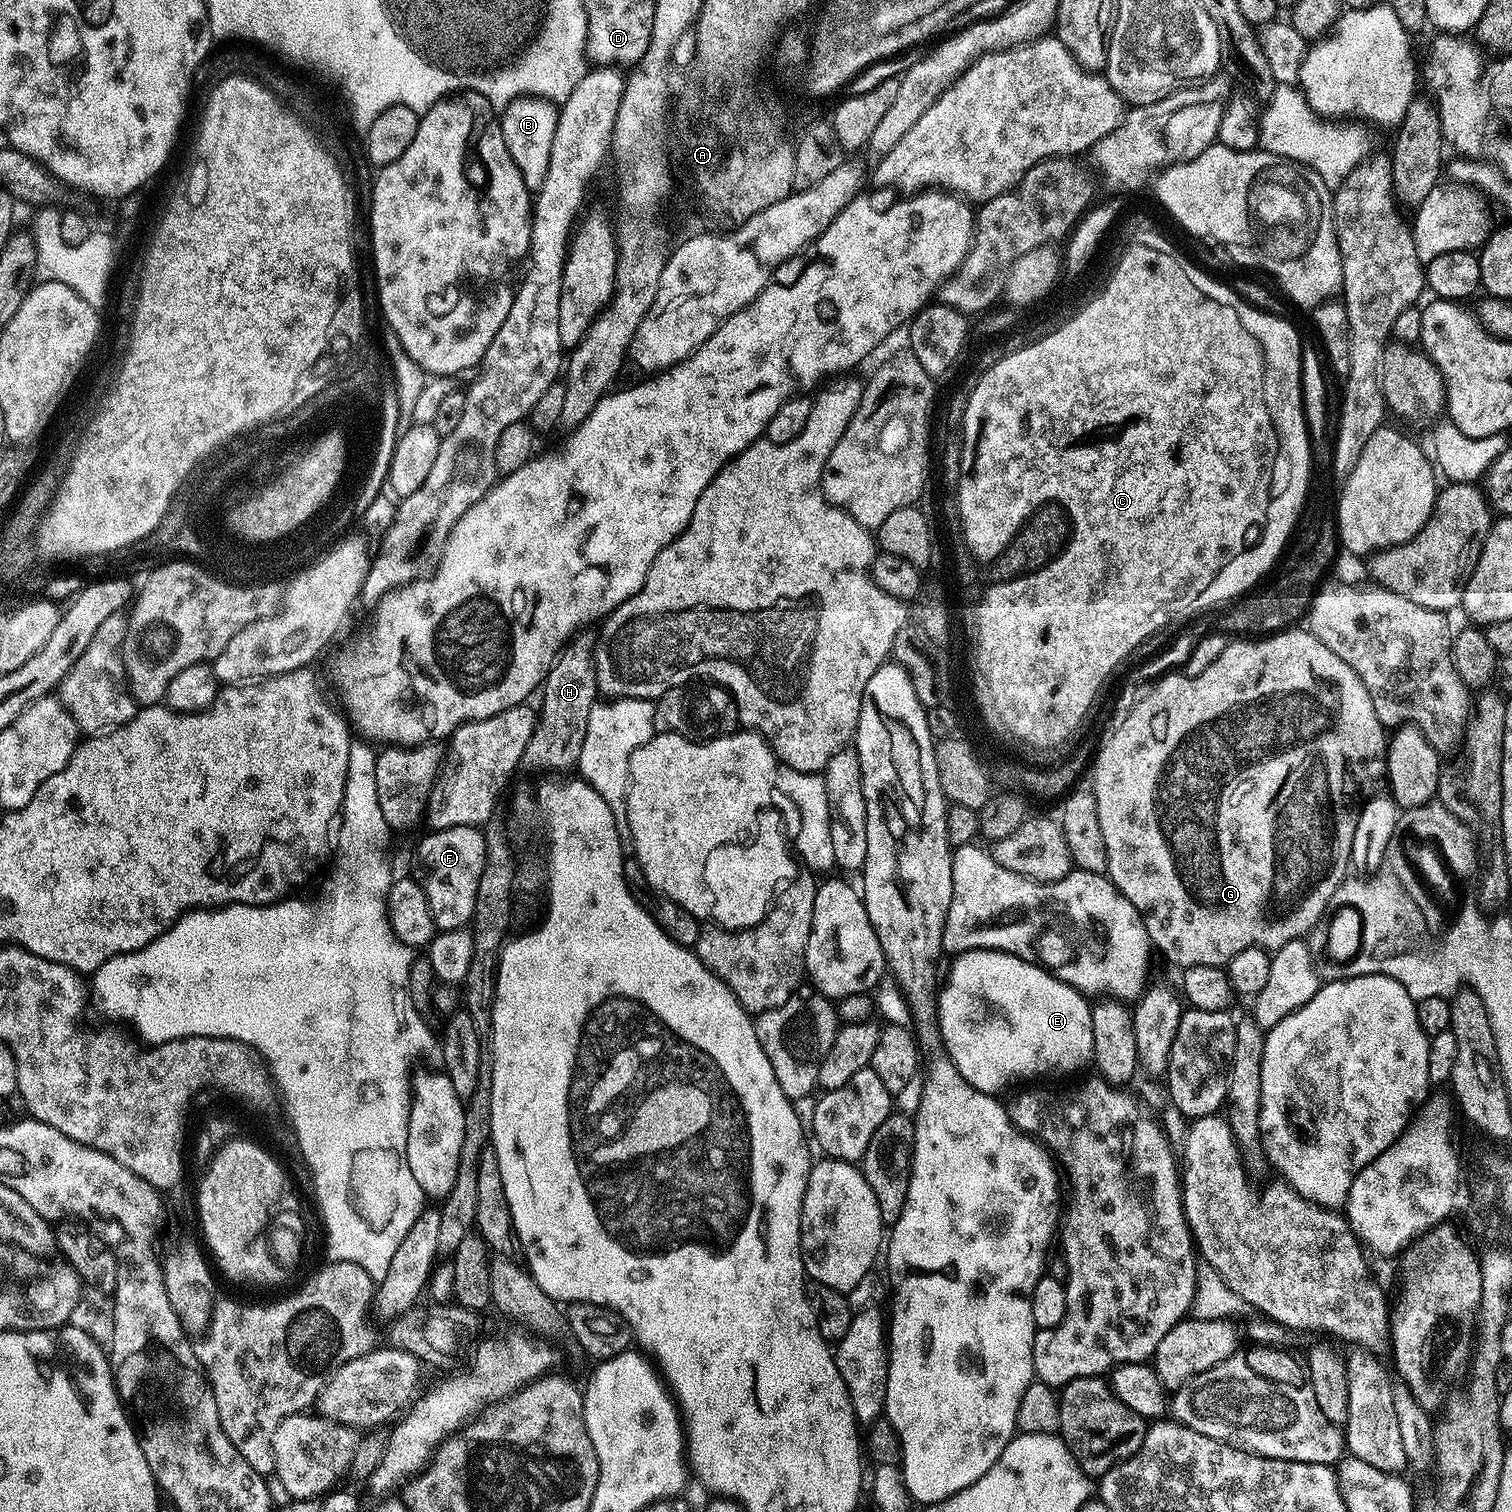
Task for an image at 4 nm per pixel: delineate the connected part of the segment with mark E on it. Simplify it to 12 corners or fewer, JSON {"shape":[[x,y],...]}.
{"shape":[[995,948],[955,957],[943,1051],[980,1092],[1092,1060],[1085,993]]}

